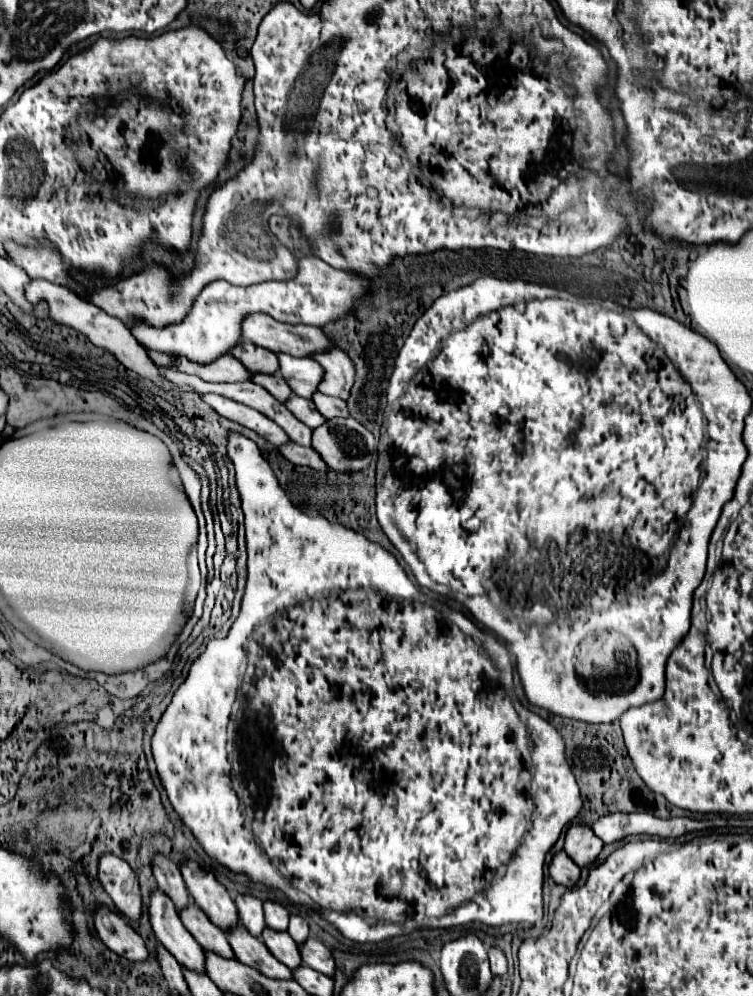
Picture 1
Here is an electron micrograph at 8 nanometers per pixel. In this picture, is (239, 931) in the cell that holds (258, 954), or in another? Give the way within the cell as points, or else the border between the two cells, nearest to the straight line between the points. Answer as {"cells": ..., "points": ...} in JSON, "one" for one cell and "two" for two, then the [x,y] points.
{"cells":"one","points":[[257,949]]}

